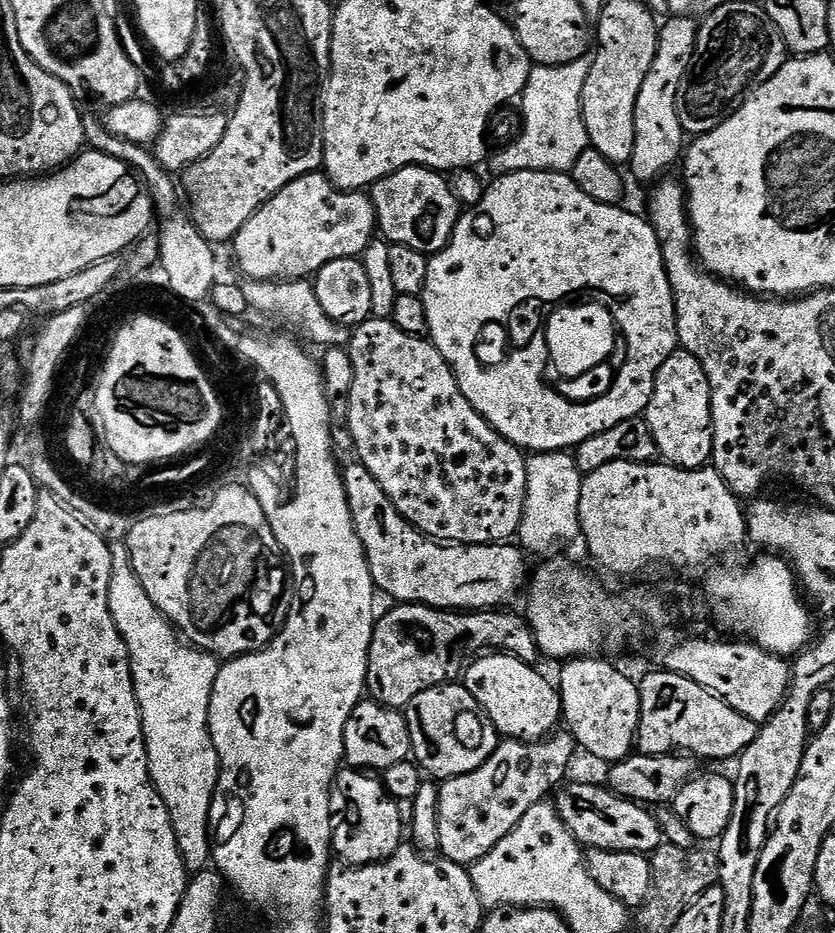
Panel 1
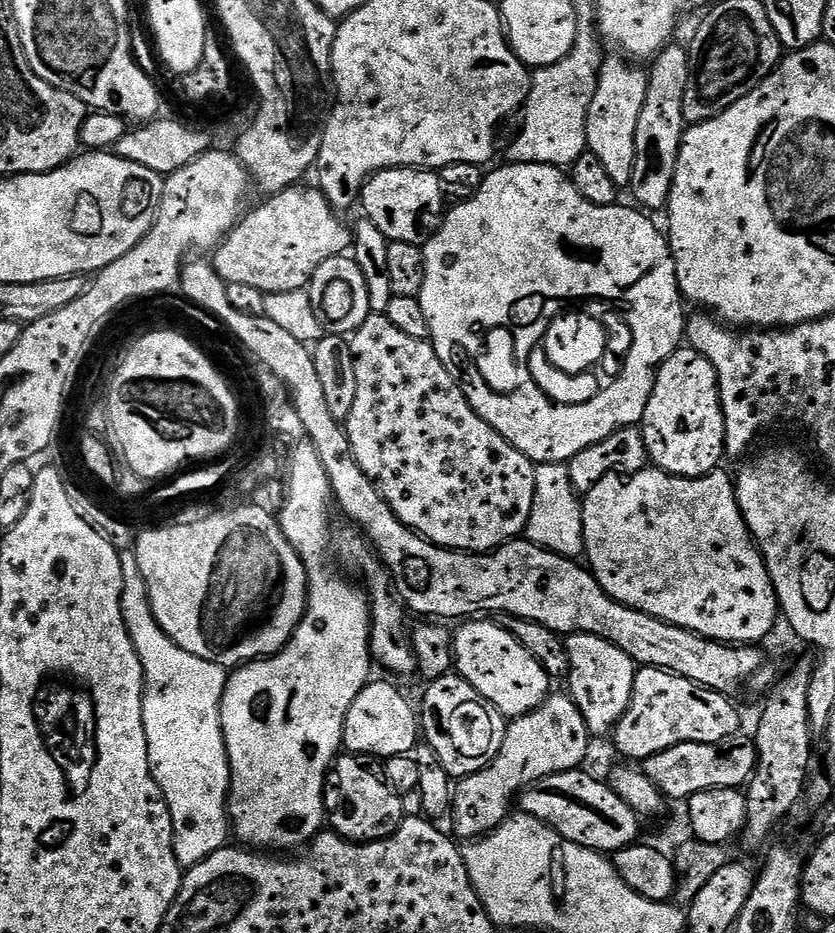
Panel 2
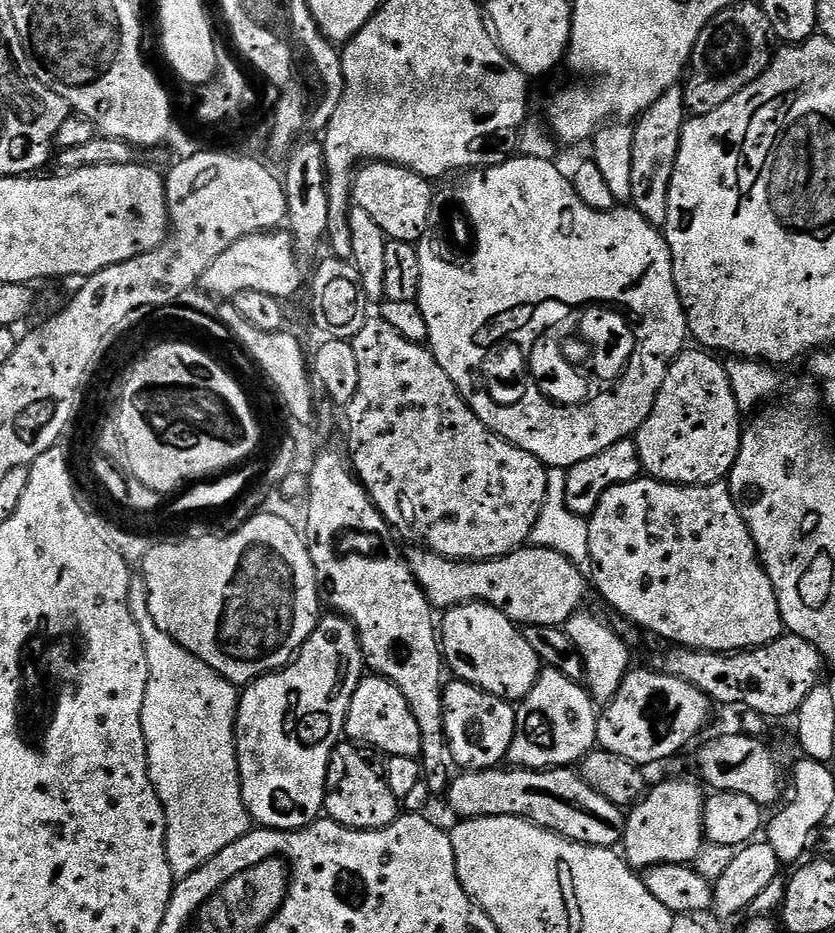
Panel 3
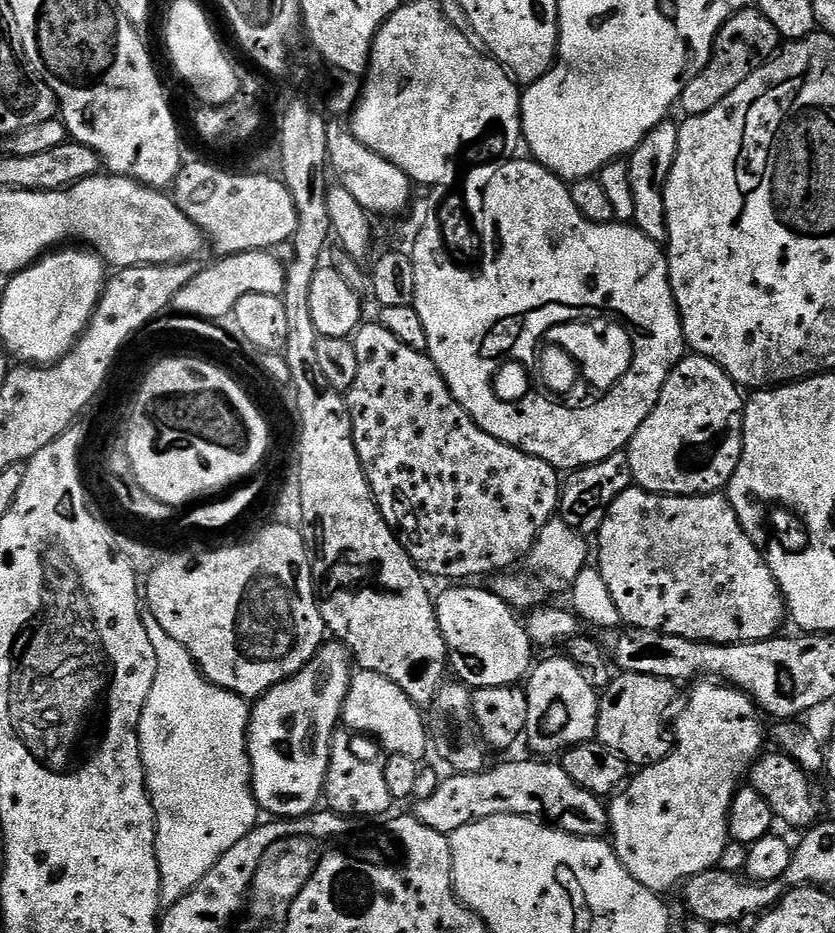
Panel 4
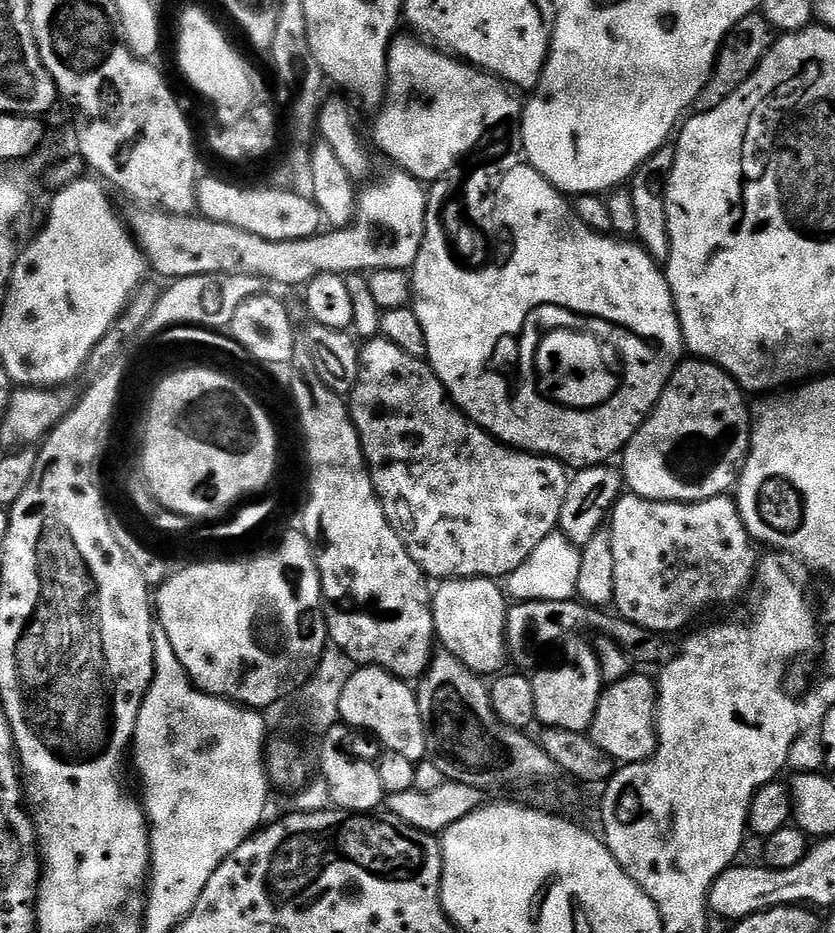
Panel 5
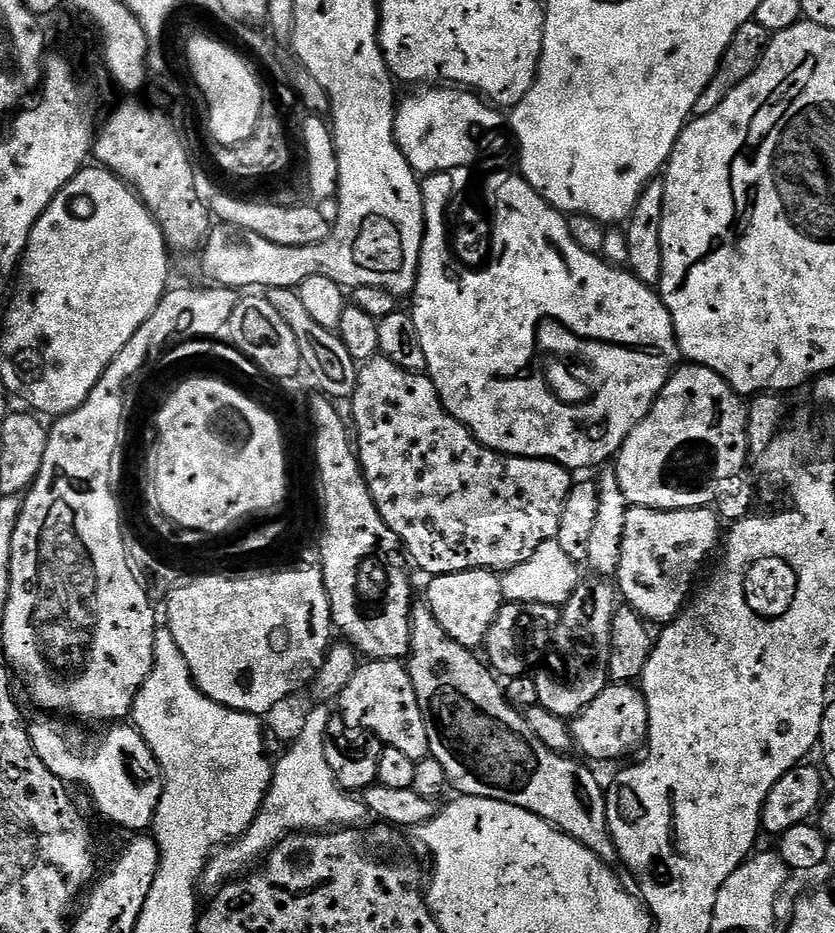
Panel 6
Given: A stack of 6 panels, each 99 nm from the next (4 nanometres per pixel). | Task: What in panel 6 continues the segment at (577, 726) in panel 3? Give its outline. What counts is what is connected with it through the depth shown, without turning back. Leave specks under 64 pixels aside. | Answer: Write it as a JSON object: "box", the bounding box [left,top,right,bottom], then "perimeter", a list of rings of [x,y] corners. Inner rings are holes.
{"box":[536,578,617,718],"perimeter":[[[604,578],[581,579],[574,594],[560,608],[560,621],[550,637],[556,643],[564,664],[568,667],[568,684],[559,684],[550,677],[539,677],[536,680],[538,705],[550,714],[575,718],[602,690],[610,683],[608,663],[612,649],[610,626],[612,617],[617,615],[617,589]],[[609,584],[609,585],[608,585]],[[616,599],[616,600],[615,600]]]}

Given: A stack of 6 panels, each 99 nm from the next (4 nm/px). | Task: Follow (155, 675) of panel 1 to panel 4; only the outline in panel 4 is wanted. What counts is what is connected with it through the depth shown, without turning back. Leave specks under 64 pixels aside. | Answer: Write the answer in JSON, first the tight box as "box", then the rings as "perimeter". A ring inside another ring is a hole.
{"box":[140,611,260,906],"perimeter":[[[142,611],[142,626],[146,626],[154,654],[158,654],[158,674],[154,678],[154,686],[150,686],[146,706],[140,715],[140,757],[148,796],[155,808],[160,903],[171,906],[194,890],[209,870],[257,827],[260,811],[252,796],[252,768],[247,756],[251,711],[249,701],[243,696],[236,696],[225,688],[211,684],[192,661],[186,646],[182,646],[182,642],[174,642],[174,638],[162,630],[152,612]]]}

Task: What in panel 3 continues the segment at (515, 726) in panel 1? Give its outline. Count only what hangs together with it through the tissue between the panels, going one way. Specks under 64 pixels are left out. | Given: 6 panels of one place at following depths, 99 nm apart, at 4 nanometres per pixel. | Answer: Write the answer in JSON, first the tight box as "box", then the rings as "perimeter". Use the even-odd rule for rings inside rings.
{"box":[438,604,542,702],"perimeter":[[[458,604],[455,608],[443,613],[444,621],[438,624],[438,639],[442,649],[442,660],[445,665],[452,667],[452,676],[466,681],[468,684],[488,692],[509,702],[519,702],[530,694],[530,690],[540,677],[542,665],[538,654],[530,650],[530,642],[526,642],[523,631],[502,610],[489,604]]]}

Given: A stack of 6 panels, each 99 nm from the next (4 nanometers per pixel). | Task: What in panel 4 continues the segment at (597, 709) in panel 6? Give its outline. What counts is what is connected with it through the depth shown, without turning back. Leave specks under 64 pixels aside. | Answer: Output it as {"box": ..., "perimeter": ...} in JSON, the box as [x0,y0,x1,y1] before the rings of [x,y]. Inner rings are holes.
{"box":[595,672,677,766],"perimeter":[[[620,672],[599,697],[600,709],[596,719],[595,739],[632,766],[647,766],[666,759],[672,750],[674,736],[670,731],[669,721],[668,724],[664,721],[664,715],[671,710],[672,703],[676,700],[676,688],[677,685],[673,681],[654,678],[650,674]]]}

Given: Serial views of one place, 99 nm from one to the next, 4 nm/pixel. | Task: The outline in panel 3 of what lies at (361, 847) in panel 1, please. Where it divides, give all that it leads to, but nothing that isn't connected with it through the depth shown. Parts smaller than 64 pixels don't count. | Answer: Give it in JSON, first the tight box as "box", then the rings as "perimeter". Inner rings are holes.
{"box":[324,742,402,830],"perimeter":[[[352,742],[336,745],[328,763],[328,781],[324,787],[324,812],[327,819],[347,828],[374,830],[385,828],[401,815],[402,804],[390,794],[390,786],[384,781],[384,773],[363,756],[361,749]]]}

